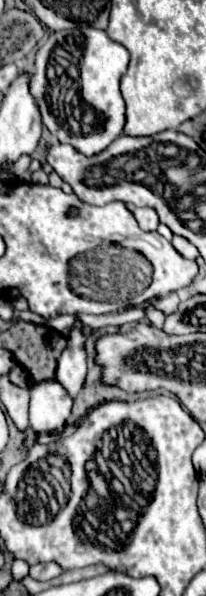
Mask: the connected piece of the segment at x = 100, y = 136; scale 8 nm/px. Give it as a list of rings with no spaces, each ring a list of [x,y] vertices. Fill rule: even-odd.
[[[76,28],[76,30],[50,34],[46,44],[36,54],[36,64],[32,72],[32,94],[36,96],[36,102],[40,104],[44,126],[62,144],[74,146],[84,156],[92,156],[104,150],[112,140],[122,136],[124,100],[120,94],[120,78],[128,70],[128,60],[130,60],[128,50],[122,44],[110,40],[104,30]],[[48,70],[52,70],[52,74],[48,74]],[[80,72],[84,72],[88,80],[100,80],[100,84],[76,84],[76,92],[80,92],[82,102],[90,106],[96,112],[96,116],[102,116],[102,120],[96,120],[96,124],[92,124],[92,132],[72,132],[72,128],[64,128],[64,124],[60,124],[60,116],[56,116],[60,108],[54,108],[56,100],[64,100],[60,92],[66,92],[68,88],[72,88],[68,80],[76,80]]]

